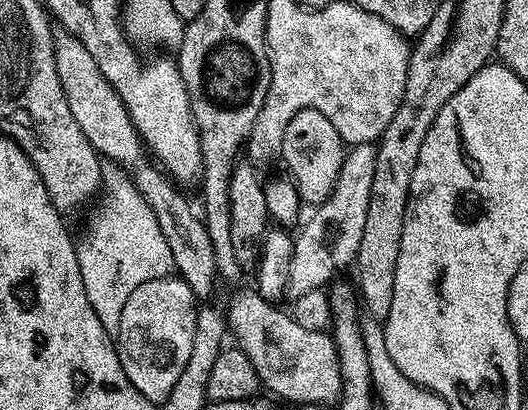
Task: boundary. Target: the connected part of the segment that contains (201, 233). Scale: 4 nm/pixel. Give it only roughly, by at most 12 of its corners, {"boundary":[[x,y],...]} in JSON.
{"boundary":[[73,35],[53,40],[75,125],[159,223],[194,295],[219,283],[202,216],[143,163],[123,101]]}

